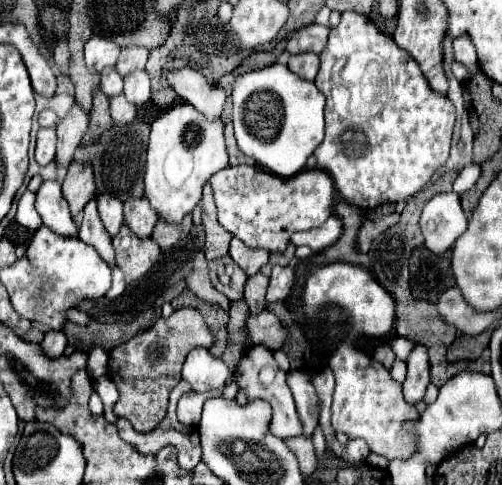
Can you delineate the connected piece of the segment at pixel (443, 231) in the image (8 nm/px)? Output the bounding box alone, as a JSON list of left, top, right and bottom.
[419,192,467,254]

